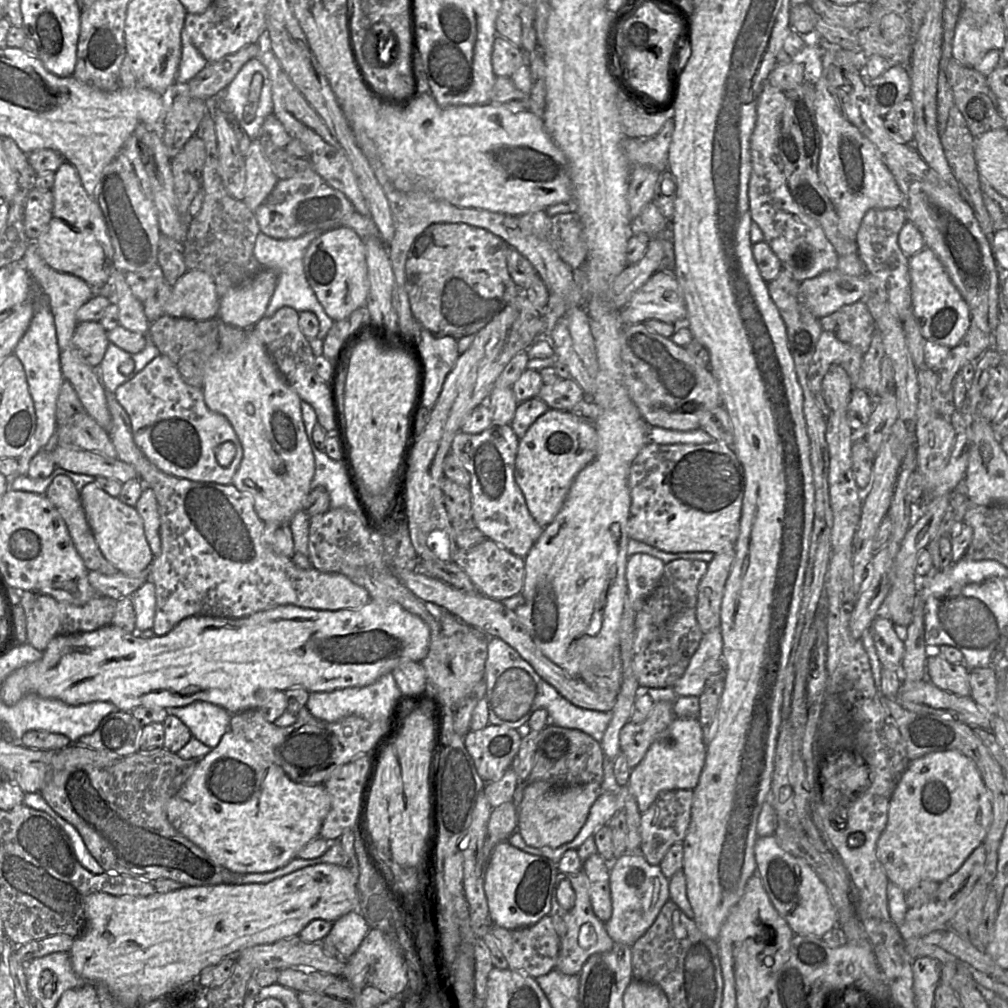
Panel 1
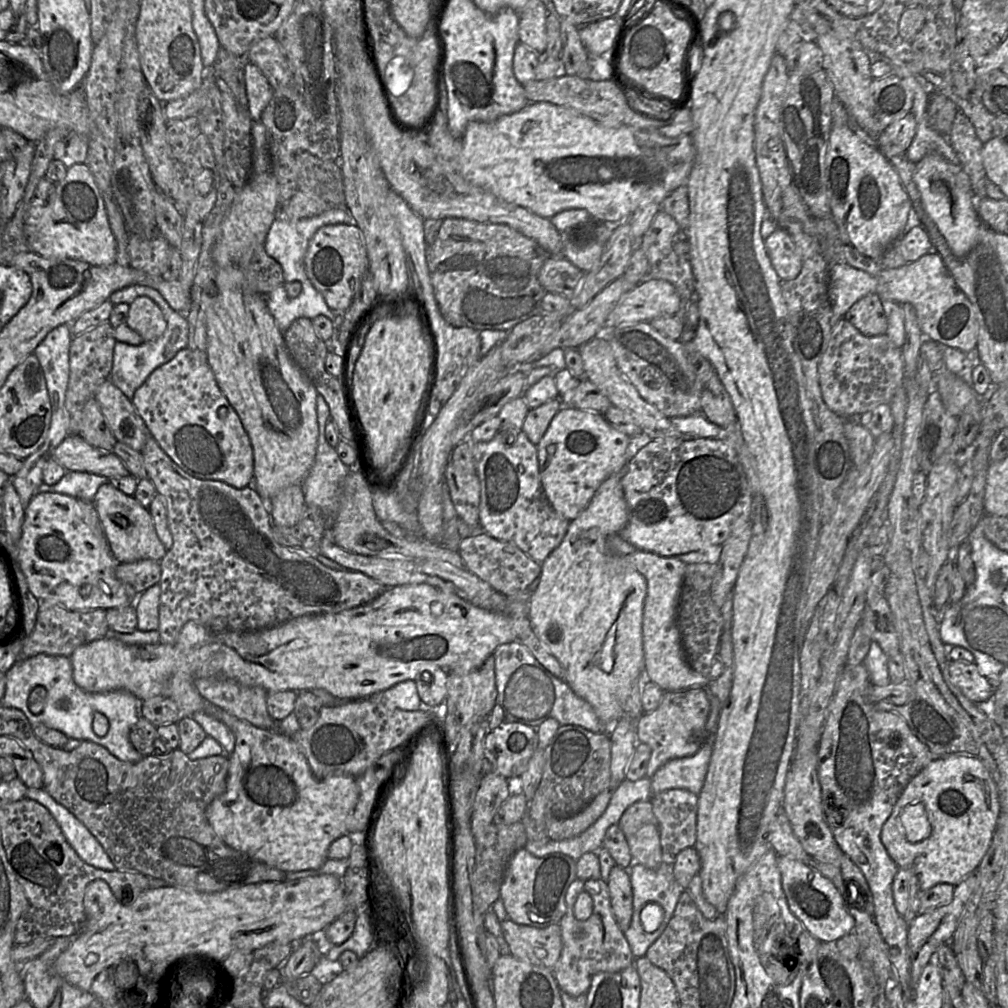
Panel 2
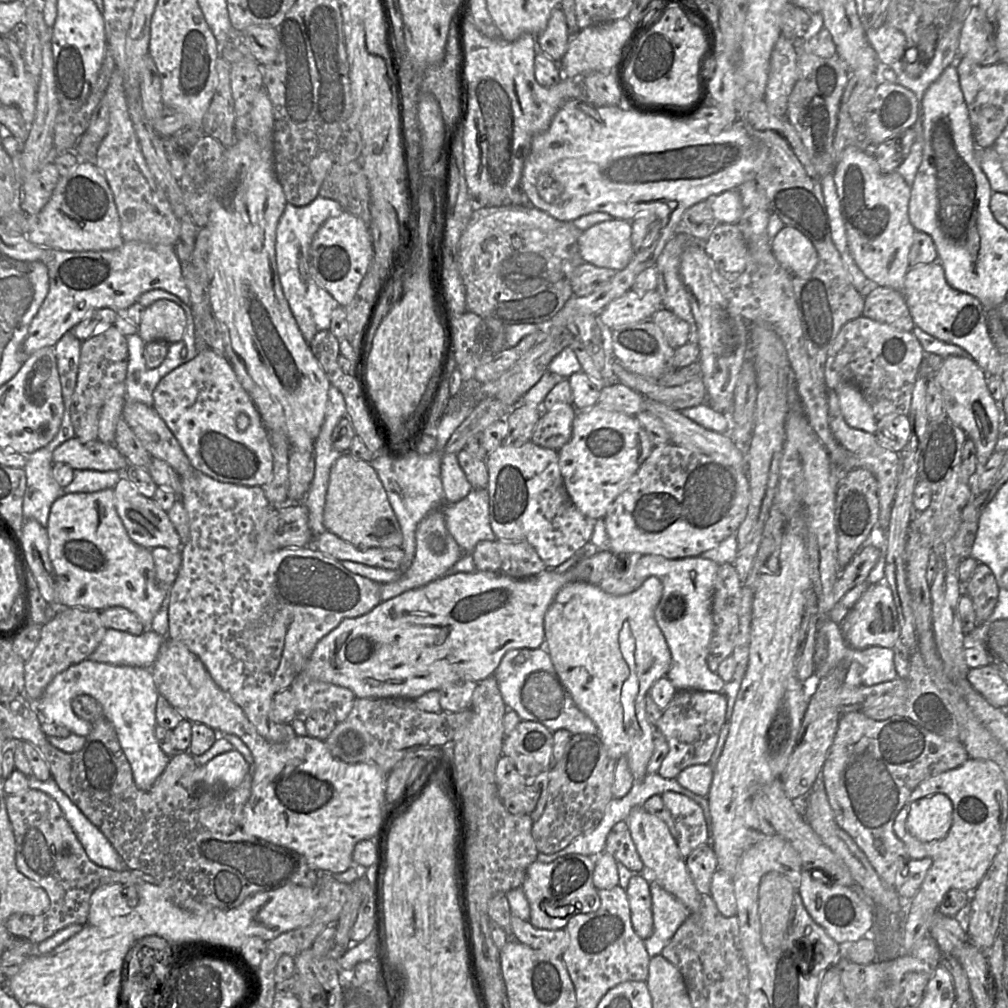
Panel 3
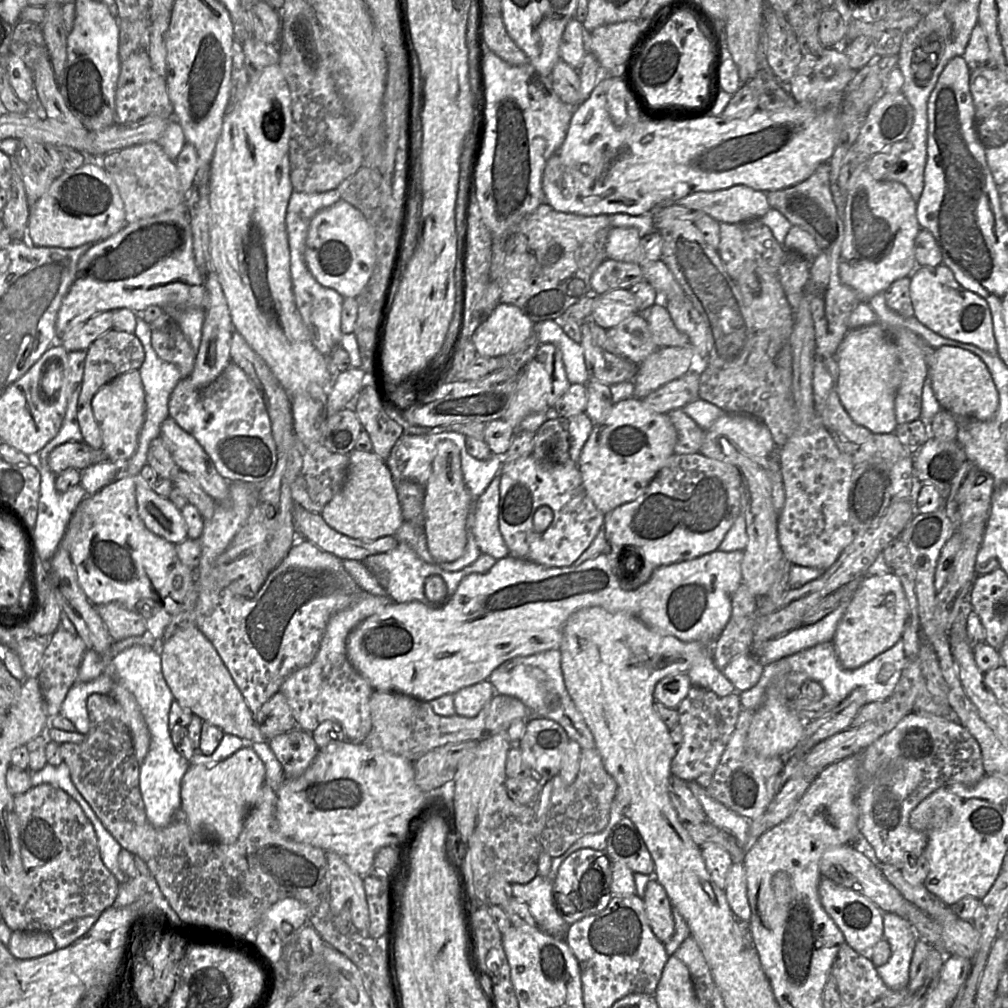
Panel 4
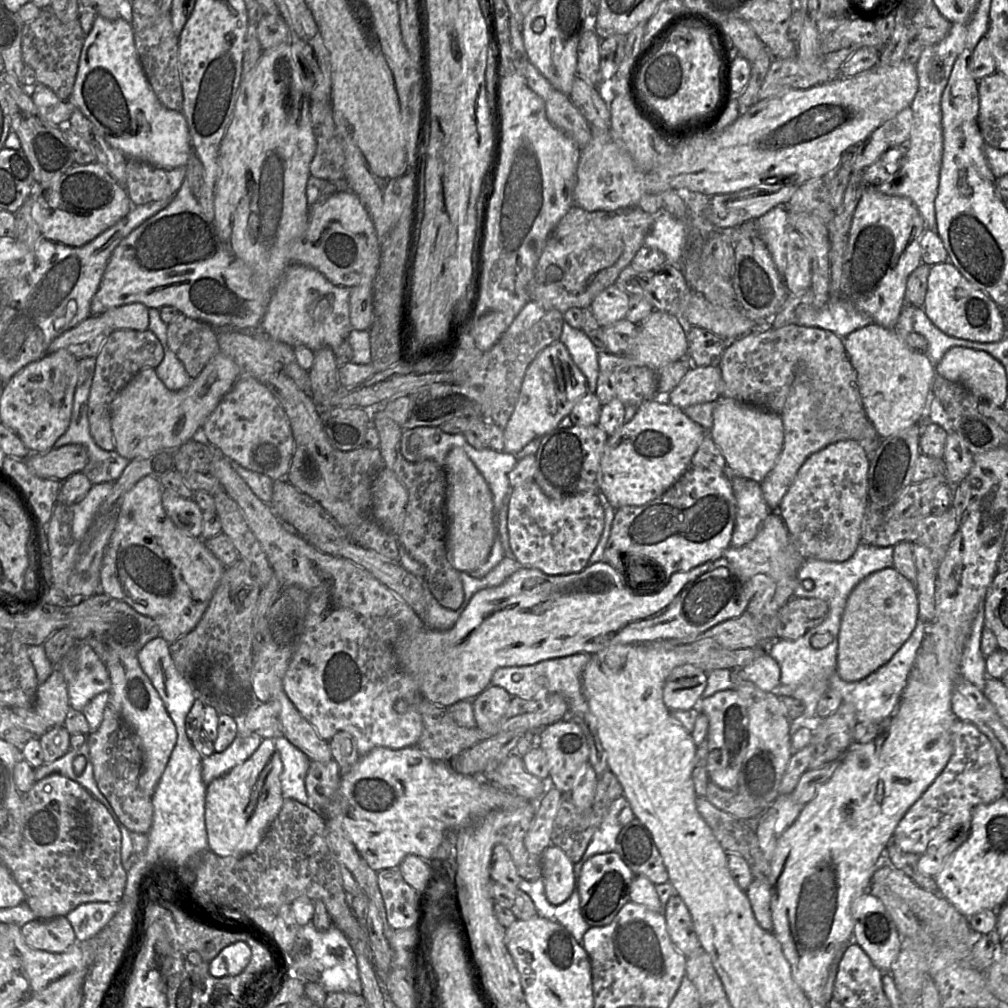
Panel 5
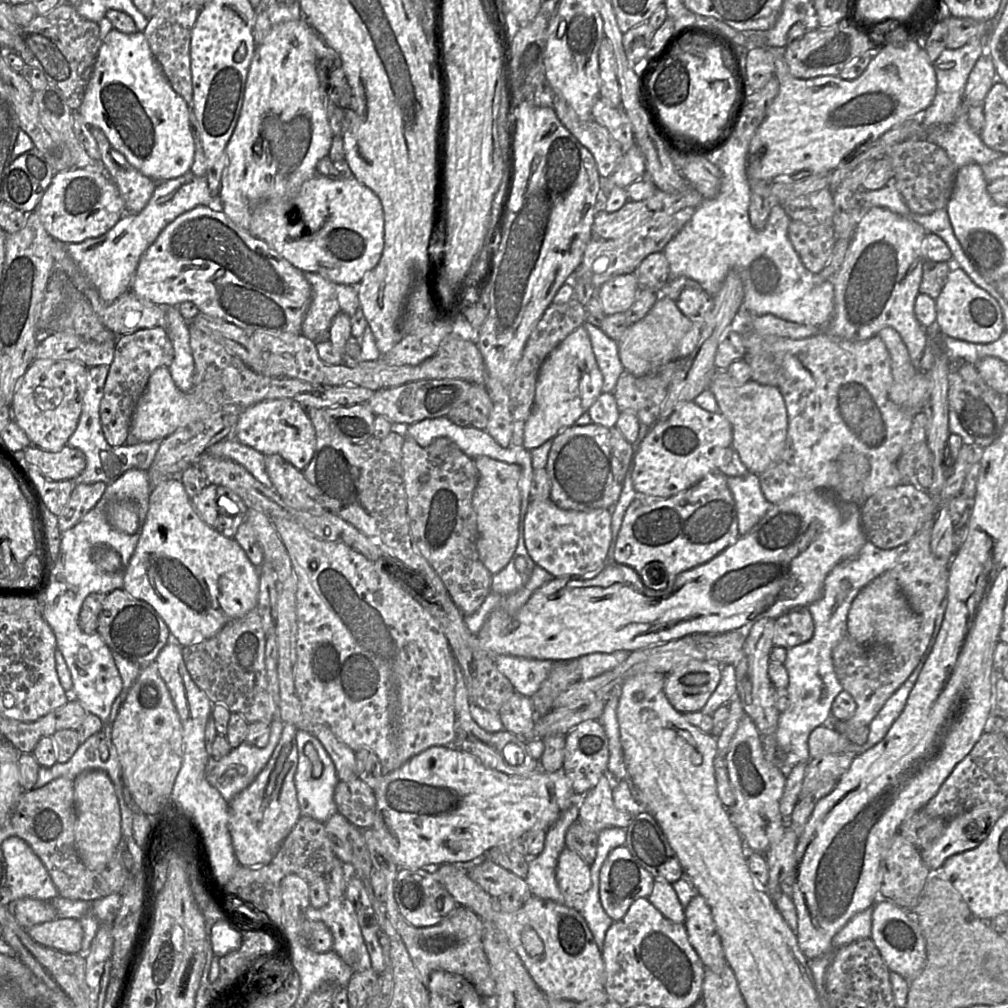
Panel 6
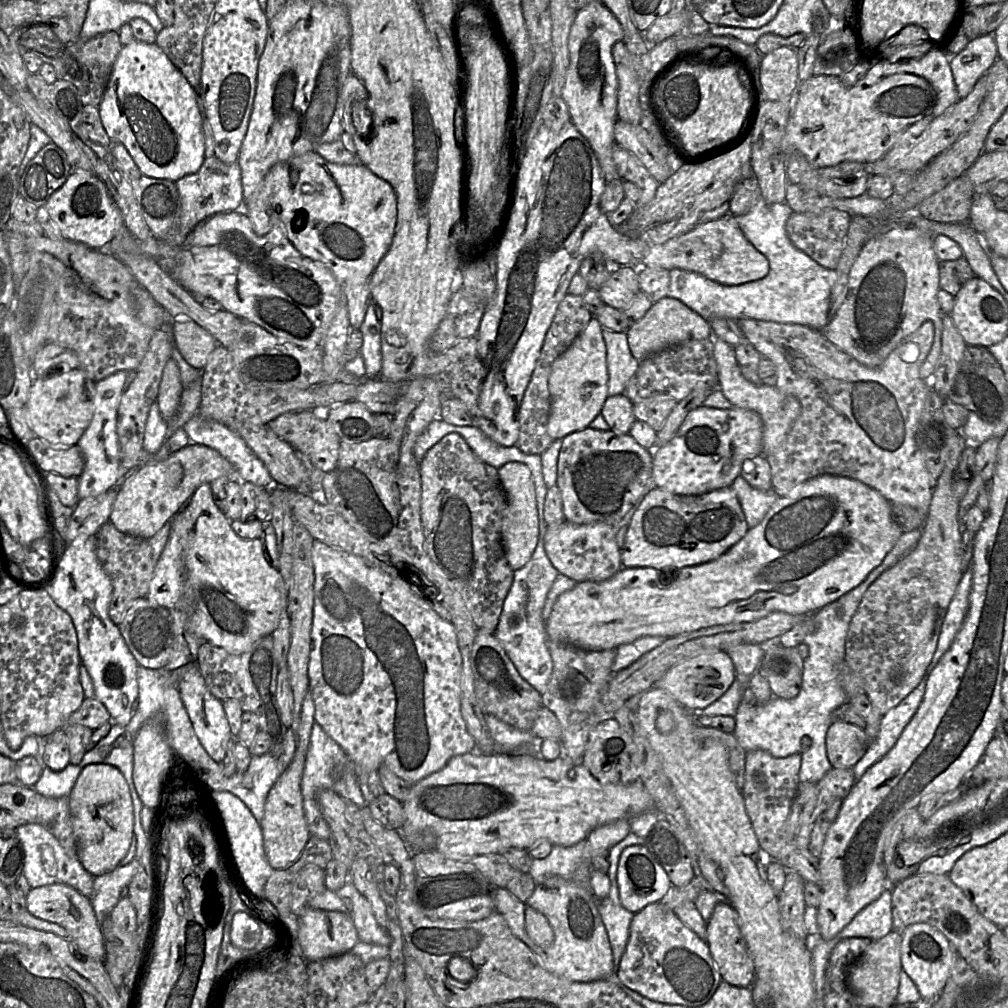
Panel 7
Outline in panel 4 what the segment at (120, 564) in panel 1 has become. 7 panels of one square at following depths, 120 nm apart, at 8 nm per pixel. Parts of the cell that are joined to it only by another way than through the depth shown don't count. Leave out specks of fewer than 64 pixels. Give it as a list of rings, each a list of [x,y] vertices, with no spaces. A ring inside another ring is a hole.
[[[139,476],[134,477],[138,513],[148,530],[165,540],[179,544],[188,539],[186,522],[167,497],[162,497],[148,487]]]

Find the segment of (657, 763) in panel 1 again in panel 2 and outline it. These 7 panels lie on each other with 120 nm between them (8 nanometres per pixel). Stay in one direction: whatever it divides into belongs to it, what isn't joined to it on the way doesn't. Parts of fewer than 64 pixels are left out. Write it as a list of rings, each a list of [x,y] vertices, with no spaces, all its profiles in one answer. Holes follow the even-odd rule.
[[[706,741],[694,755],[665,763],[650,777],[653,796],[669,789],[685,789],[698,795],[705,781],[712,752],[713,744]]]

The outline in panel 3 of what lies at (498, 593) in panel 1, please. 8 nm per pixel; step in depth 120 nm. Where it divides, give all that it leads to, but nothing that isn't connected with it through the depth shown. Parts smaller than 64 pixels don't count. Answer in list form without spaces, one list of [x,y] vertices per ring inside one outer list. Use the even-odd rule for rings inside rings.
[[[480,541],[469,553],[476,571],[493,572],[516,580],[533,577],[547,569],[534,548],[525,541]]]

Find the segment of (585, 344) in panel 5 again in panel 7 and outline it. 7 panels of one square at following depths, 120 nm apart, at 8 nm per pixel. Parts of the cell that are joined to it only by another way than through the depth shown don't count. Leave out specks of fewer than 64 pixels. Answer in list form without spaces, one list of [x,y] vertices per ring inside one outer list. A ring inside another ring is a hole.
[[[603,327],[602,335],[609,375],[608,396],[621,395],[641,362],[631,354],[626,332],[613,332]]]

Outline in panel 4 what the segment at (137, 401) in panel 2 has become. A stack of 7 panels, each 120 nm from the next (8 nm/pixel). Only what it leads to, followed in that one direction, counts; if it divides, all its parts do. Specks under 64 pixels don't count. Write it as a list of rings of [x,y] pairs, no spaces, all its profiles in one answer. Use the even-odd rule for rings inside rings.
[[[231,362],[217,379],[202,388],[193,386],[189,377],[182,378],[169,397],[168,411],[169,417],[199,442],[216,470],[228,481],[264,484],[273,475],[277,450],[267,408],[259,390],[236,364]]]

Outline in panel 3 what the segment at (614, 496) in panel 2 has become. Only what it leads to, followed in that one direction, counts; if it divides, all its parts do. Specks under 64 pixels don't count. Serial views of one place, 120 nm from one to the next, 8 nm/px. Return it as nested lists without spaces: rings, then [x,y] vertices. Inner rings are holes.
[[[653,576],[648,577],[637,590],[621,596],[610,595],[599,587],[589,583],[573,582],[567,584],[558,591],[544,616],[544,649],[549,653],[558,675],[568,689],[577,707],[583,711],[597,726],[597,735],[606,747],[609,755],[614,760],[617,760],[622,756],[627,758],[629,769],[632,773],[634,781],[641,780],[648,775],[646,773],[646,768],[653,753],[654,739],[656,737],[655,725],[651,724],[647,718],[645,697],[649,693],[652,685],[661,677],[666,676],[672,662],[669,647],[654,617],[655,609],[662,595],[662,589],[663,586],[660,580]]]

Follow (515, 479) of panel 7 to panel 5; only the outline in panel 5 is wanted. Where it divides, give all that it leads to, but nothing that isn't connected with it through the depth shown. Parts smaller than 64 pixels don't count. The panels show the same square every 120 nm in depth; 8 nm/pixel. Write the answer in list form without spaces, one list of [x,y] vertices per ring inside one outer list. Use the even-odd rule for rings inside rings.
[[[452,448],[444,460],[443,468],[446,474],[447,557],[456,570],[472,572],[486,562],[497,539],[493,495],[463,448]]]

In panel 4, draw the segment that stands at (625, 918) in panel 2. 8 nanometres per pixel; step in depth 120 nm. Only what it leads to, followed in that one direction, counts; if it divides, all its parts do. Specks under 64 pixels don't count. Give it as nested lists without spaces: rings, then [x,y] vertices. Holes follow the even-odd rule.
[[[650,880],[642,897],[648,923],[655,936],[667,943],[675,931],[673,906],[665,889],[657,881]]]

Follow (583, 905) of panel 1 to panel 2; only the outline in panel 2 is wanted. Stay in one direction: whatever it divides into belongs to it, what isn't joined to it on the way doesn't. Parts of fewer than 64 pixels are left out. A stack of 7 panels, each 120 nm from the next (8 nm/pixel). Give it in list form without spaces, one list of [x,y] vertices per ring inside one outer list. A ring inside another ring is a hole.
[[[578,878],[578,880],[584,883],[584,891],[588,893],[593,900],[593,912],[586,920],[577,919],[576,917],[574,917],[573,908],[569,908],[567,895],[565,895],[566,909],[565,913],[558,923],[562,935],[562,951],[558,962],[553,968],[554,977],[561,991],[566,992],[573,997],[577,997],[588,992],[591,985],[592,977],[596,973],[620,972],[632,965],[635,965],[635,957],[631,952],[629,943],[614,917],[607,882],[602,880],[601,878],[588,880],[581,880]]]

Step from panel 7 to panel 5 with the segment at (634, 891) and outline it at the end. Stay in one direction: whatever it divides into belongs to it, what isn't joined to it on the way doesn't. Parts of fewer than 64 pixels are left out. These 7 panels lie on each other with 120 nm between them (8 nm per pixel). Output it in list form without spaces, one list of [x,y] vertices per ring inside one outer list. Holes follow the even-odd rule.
[[[615,852],[596,854],[587,859],[577,877],[576,891],[580,896],[580,911],[590,927],[610,924],[620,909],[630,901],[630,885],[635,874]]]

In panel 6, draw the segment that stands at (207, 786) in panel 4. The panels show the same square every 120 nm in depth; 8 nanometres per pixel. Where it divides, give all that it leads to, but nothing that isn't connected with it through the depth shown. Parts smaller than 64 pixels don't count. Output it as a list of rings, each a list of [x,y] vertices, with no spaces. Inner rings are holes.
[[[285,724],[280,742],[254,782],[230,801],[229,828],[240,865],[260,867],[272,861],[282,842],[302,816],[295,786],[298,750],[294,742],[298,729]]]

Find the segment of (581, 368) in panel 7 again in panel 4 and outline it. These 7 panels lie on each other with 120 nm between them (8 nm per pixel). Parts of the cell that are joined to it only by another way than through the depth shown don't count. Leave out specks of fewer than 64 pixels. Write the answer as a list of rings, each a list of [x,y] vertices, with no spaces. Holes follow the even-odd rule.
[[[542,343],[534,358],[521,371],[511,405],[503,420],[516,430],[527,416],[548,412],[555,402],[568,391],[570,386],[571,383],[566,375],[561,350],[555,344]]]

